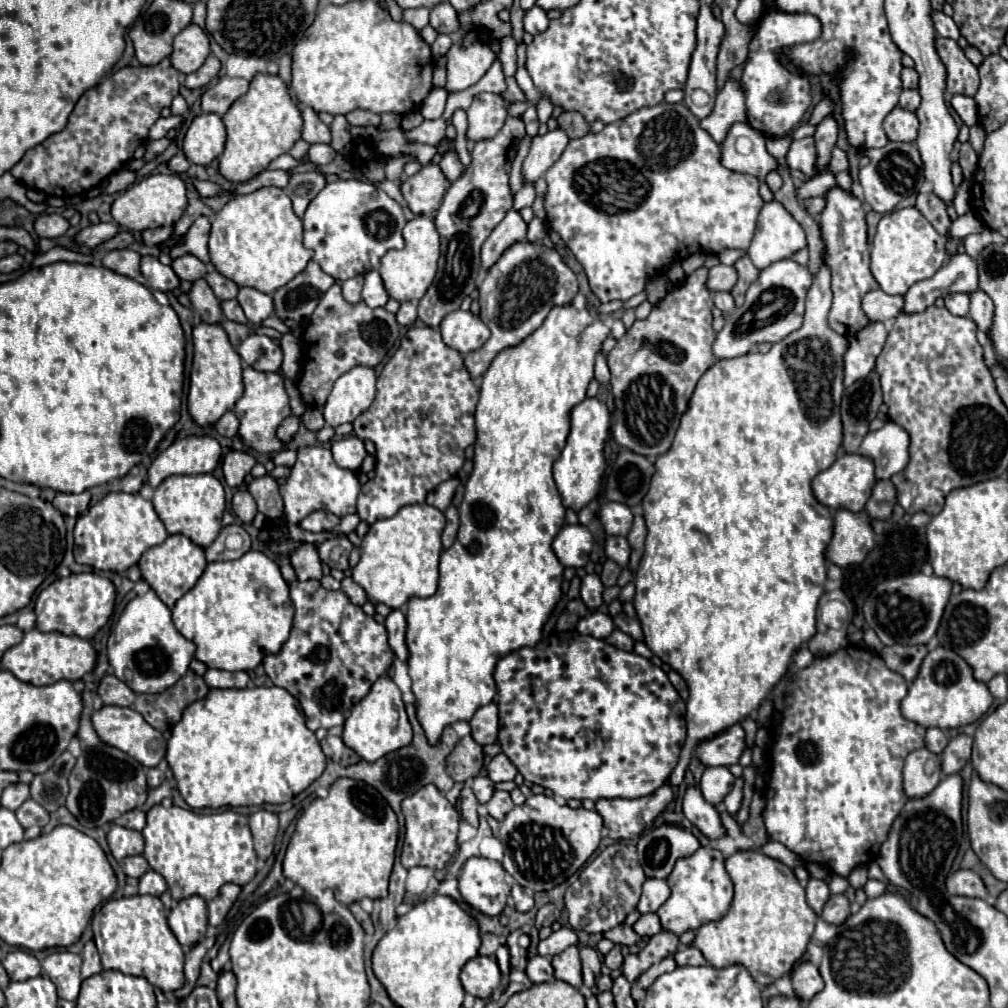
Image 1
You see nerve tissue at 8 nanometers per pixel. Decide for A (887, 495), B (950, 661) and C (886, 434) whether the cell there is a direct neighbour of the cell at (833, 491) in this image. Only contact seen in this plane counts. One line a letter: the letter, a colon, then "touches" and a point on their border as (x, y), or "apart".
A: touches (869, 496)
B: apart
C: touches (871, 461)

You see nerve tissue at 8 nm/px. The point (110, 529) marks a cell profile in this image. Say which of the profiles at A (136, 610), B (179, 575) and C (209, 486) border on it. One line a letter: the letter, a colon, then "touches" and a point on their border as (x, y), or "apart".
A: apart
B: touches (151, 547)
C: touches (158, 516)

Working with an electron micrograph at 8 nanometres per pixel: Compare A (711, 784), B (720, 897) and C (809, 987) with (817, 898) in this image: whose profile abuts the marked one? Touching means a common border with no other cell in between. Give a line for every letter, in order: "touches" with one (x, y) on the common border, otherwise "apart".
A: apart
B: apart
C: apart

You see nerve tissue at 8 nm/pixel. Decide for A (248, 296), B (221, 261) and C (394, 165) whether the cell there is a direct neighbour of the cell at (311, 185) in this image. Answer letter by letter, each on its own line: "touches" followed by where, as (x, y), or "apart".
A: apart
B: touches (292, 204)
C: apart

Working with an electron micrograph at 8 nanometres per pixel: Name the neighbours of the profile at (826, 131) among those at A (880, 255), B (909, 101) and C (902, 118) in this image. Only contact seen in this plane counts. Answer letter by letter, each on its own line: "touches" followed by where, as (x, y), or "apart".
A: apart
B: apart
C: apart

